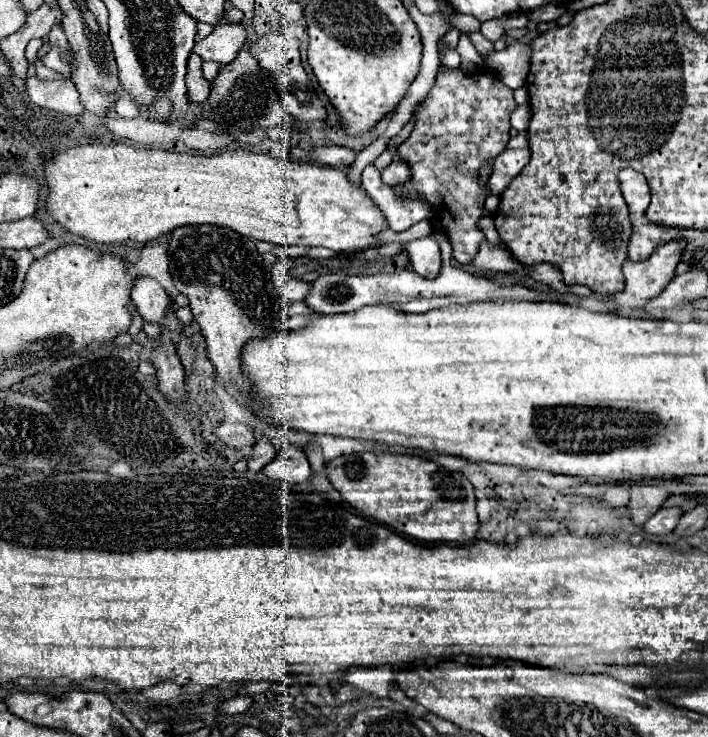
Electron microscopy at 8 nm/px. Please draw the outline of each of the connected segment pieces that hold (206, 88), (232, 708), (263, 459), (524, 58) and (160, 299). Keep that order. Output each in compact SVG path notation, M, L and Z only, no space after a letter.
M192 54L188 60L186 84L188 84L188 98L194 104L202 104L210 96L210 82L204 78L200 64L202 64L202 60L196 54Z
M236 696L236 698L230 698L230 700L226 700L226 702L222 702L220 704L220 712L222 714L240 714L240 712L244 712L248 706L252 704L252 698L244 698L244 696Z
M260 438L248 458L248 470L250 472L260 472L268 462L272 462L272 458L276 456L274 444L270 442L270 438Z
M514 42L506 50L490 54L484 58L484 62L510 90L516 90L526 84L526 76L530 72L530 56L530 44Z
M138 276L132 286L132 300L144 320L160 324L168 308L168 292L150 276Z

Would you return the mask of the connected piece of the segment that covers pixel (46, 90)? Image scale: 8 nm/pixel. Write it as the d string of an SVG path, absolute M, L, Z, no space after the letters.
M34 76L34 78L26 78L26 88L32 102L42 108L50 108L56 112L72 114L72 116L78 116L84 110L84 106L80 106L78 92L70 78L46 82Z

